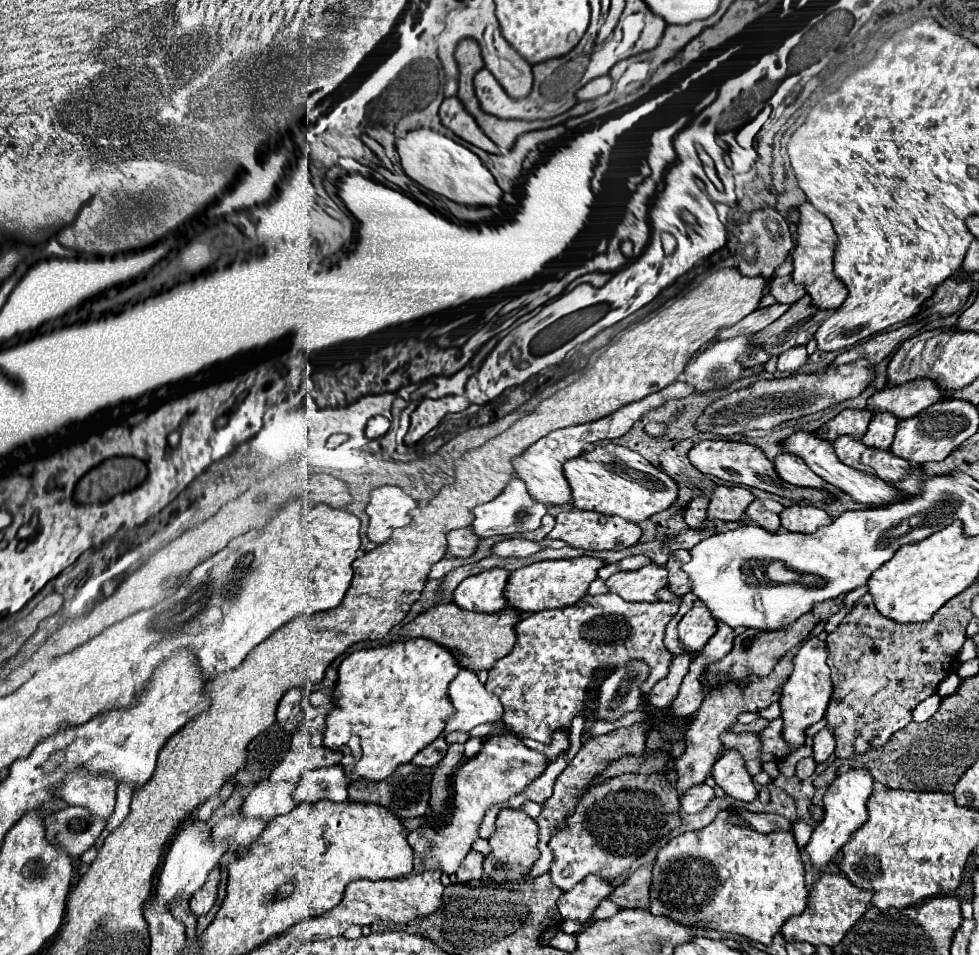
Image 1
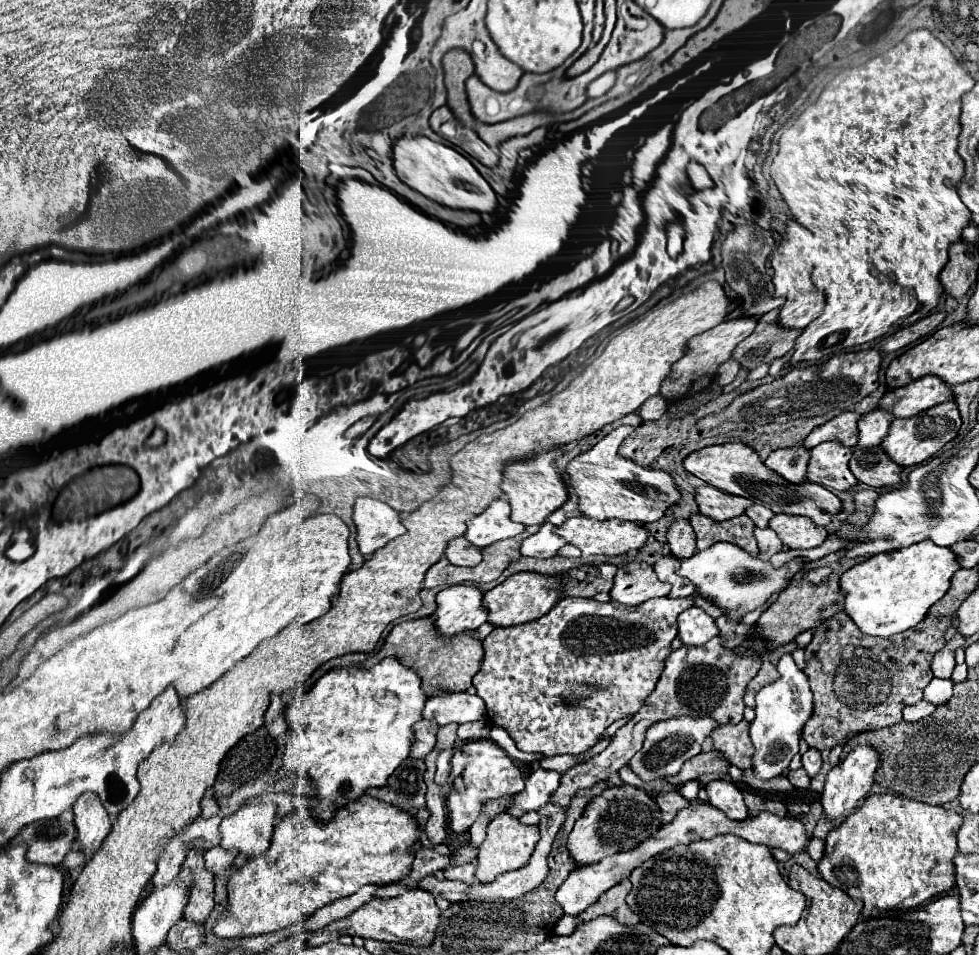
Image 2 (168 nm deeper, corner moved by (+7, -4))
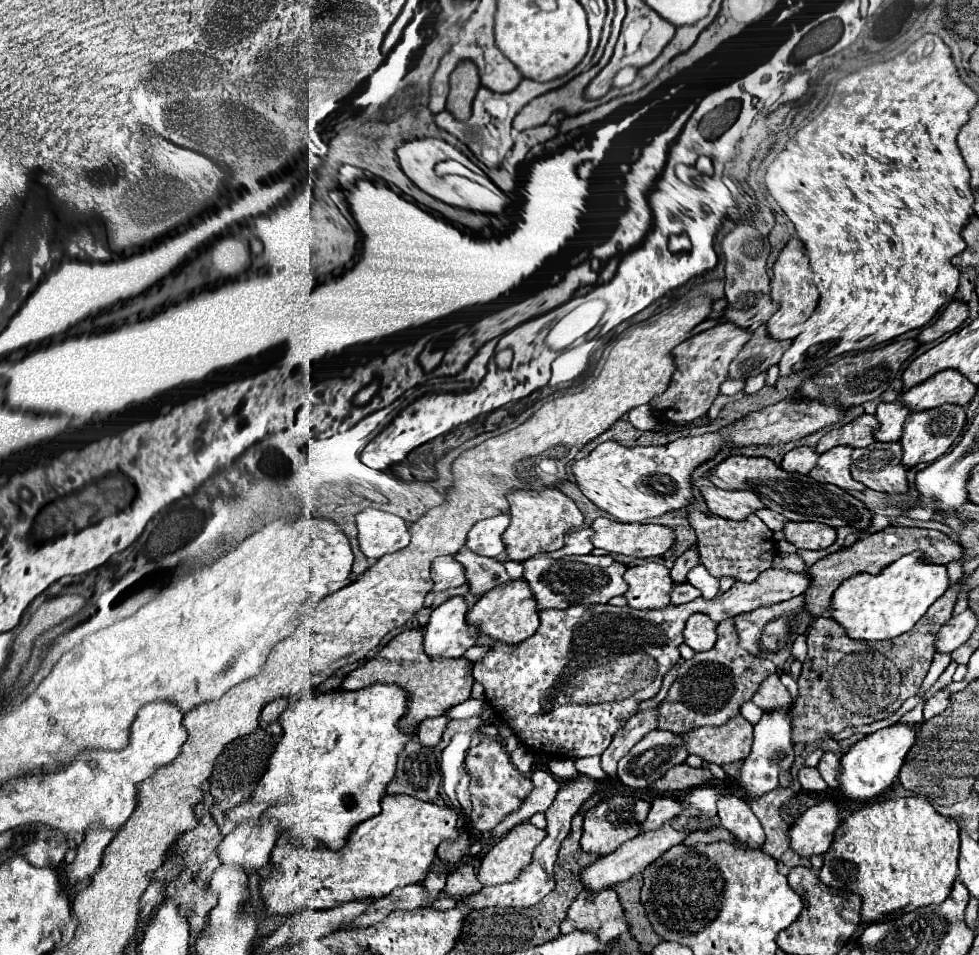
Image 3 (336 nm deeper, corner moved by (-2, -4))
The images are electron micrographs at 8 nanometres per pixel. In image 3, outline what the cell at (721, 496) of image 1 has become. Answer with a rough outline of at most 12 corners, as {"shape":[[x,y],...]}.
{"shape":[[700,488],[712,514],[744,520],[762,508],[754,492]]}

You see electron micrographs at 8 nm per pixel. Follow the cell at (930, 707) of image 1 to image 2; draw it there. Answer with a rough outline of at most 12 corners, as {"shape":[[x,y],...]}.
{"shape":[[921,700],[903,710],[903,720],[917,722],[935,710]]}

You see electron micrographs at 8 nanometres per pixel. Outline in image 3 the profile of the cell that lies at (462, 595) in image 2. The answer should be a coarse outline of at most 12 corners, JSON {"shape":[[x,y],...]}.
{"shape":[[460,596],[430,612],[424,652],[462,658],[476,630]]}

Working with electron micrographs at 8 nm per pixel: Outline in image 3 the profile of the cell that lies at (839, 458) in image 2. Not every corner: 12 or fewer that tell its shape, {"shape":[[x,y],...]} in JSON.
{"shape":[[850,446],[820,454],[810,470],[816,482],[864,490],[850,476]]}

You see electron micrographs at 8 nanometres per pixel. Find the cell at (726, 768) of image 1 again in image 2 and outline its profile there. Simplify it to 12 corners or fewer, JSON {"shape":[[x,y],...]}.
{"shape":[[727,780],[705,786],[709,802],[733,820],[745,820],[741,790]]}

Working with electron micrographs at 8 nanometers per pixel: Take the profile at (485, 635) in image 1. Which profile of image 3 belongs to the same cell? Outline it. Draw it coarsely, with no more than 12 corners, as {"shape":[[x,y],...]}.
{"shape":[[422,630],[394,636],[338,690],[398,684],[410,694],[400,726],[470,698],[472,666],[434,660]]}

